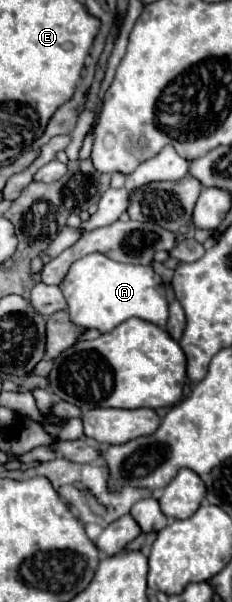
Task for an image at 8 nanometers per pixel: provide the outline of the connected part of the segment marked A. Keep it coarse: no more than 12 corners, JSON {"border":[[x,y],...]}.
{"border":[[91,253],[59,289],[69,319],[107,333],[131,317],[165,327],[151,265]]}

